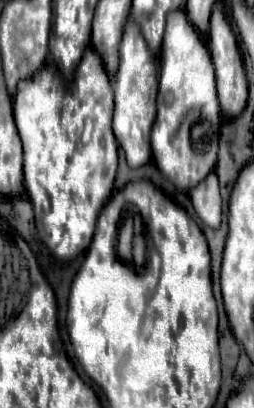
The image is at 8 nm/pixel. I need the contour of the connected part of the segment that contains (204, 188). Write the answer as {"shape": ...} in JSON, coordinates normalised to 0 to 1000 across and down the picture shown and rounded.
{"shape":[[[827,424],[795,453],[772,453],[748,463],[748,488],[764,502],[764,517],[780,532],[835,561],[866,556],[866,522],[874,522],[874,488],[858,468],[858,434],[850,424]]]}

